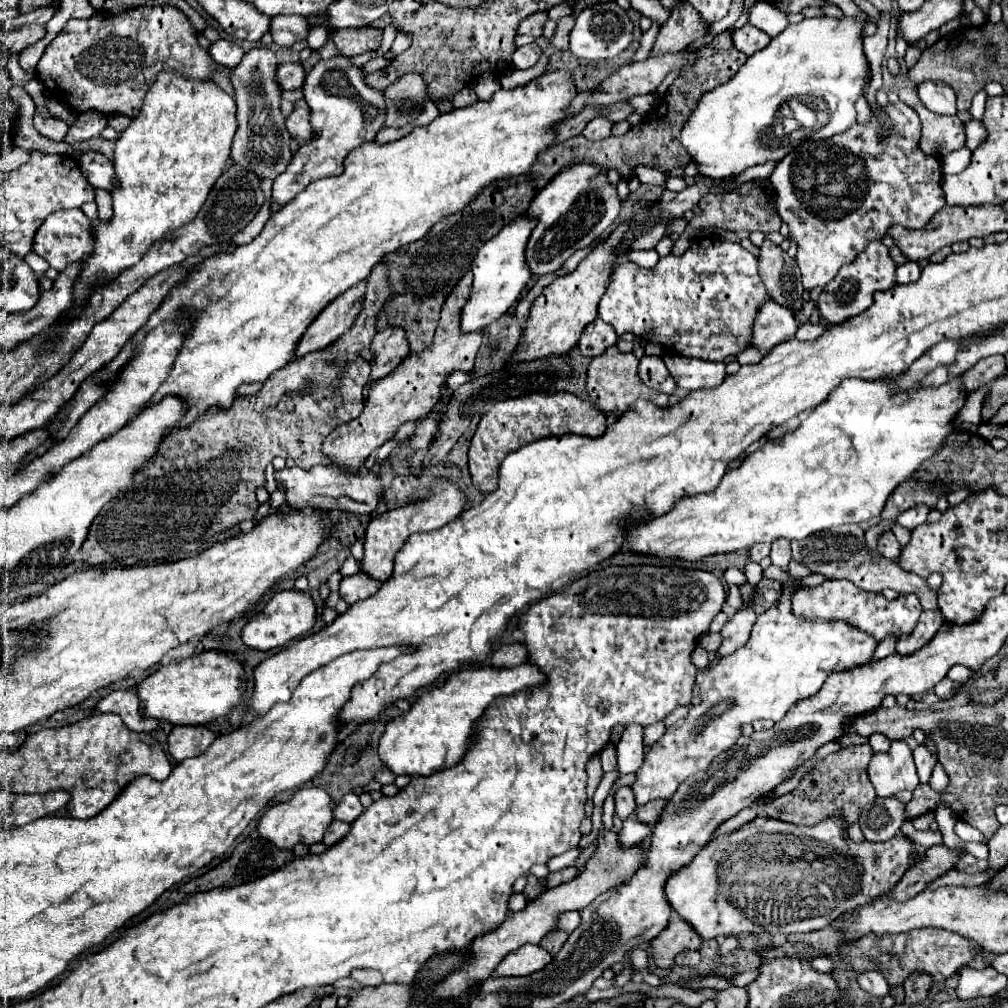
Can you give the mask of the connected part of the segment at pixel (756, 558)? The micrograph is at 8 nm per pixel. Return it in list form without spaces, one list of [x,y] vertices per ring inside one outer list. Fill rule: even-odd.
[[[759,543],[751,547],[749,553],[754,562],[759,563],[763,558],[768,557],[771,551],[771,544]]]

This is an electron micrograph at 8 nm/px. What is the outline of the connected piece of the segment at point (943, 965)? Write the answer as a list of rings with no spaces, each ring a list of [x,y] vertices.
[[[923,928],[915,932],[903,934],[869,934],[859,940],[859,944],[843,944],[843,954],[851,962],[855,972],[861,970],[877,970],[877,964],[883,966],[883,976],[891,986],[903,984],[903,980],[915,972],[925,970],[933,976],[933,980],[943,982],[949,976],[957,974],[957,970],[973,960],[973,948],[977,942],[967,940],[955,932],[939,930],[939,928]]]

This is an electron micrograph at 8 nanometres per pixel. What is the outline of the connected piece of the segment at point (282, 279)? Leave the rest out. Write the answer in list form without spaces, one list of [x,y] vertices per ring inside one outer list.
[[[545,72],[525,86],[517,86],[513,90],[497,90],[491,100],[477,100],[467,108],[441,114],[431,124],[419,126],[395,142],[363,144],[345,158],[343,174],[311,182],[297,198],[285,204],[279,212],[271,214],[265,228],[255,240],[235,246],[231,252],[219,252],[211,258],[205,258],[189,272],[183,282],[175,284],[159,310],[149,318],[149,322],[103,370],[99,370],[79,386],[73,402],[61,408],[59,414],[63,414],[63,426],[61,432],[57,432],[55,440],[65,438],[69,428],[75,426],[75,422],[87,412],[91,402],[95,404],[103,396],[103,384],[109,382],[119,372],[119,366],[129,360],[133,348],[143,340],[145,332],[163,322],[163,318],[171,318],[181,306],[201,310],[203,314],[193,324],[193,330],[187,336],[169,378],[161,384],[151,404],[167,394],[181,396],[189,406],[181,428],[189,426],[209,406],[231,406],[233,398],[237,396],[239,384],[265,382],[275,370],[287,366],[295,356],[301,336],[319,316],[319,312],[347,288],[363,282],[385,254],[421,240],[441,218],[461,212],[475,196],[479,196],[497,180],[529,172],[529,168],[537,160],[537,154],[545,152],[555,142],[555,126],[573,116],[567,108],[571,106],[571,100],[575,96],[577,88],[573,72]]]

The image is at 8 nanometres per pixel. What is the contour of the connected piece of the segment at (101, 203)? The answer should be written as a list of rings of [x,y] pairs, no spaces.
[[[95,188],[95,202],[99,206],[99,220],[111,218],[111,194],[107,190]]]

